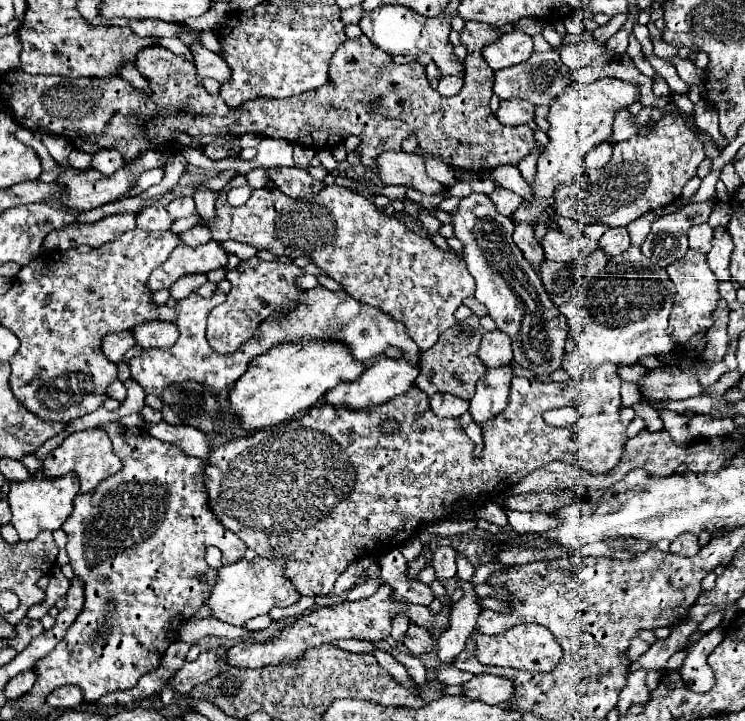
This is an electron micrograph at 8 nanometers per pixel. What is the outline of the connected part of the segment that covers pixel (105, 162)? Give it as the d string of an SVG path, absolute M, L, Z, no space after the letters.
M102 149L102 151L98 151L98 153L94 155L94 161L92 161L92 167L104 171L106 175L112 175L112 173L118 171L122 165L124 165L124 157L122 157L122 153L116 151L116 149Z

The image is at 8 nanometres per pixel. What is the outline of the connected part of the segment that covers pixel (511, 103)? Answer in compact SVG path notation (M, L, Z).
M508 99L508 101L500 103L496 119L502 125L510 125L510 127L526 125L526 123L530 123L534 119L534 111L536 111L536 107L532 103L528 103L528 101Z

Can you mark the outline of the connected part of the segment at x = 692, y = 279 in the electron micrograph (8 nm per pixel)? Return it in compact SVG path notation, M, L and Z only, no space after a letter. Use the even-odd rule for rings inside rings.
M690 249L688 255L684 255L682 259L678 259L678 263L666 267L666 271L676 285L674 309L670 313L670 335L674 335L676 343L686 343L694 333L712 327L712 311L716 309L716 303L720 299L718 281L708 267L706 255L694 249Z

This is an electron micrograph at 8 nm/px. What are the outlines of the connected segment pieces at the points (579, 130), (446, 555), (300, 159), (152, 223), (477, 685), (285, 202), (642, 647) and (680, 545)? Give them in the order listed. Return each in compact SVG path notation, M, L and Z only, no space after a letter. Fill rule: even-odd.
M614 77L600 79L600 81L594 81L588 85L572 83L570 87L566 87L566 91L554 101L554 105L550 105L550 113L548 113L550 143L548 143L544 155L540 155L540 159L538 159L536 183L532 187L534 203L528 207L526 207L526 203L522 203L522 207L518 207L518 211L510 219L514 223L536 225L540 213L548 213L550 229L554 229L556 223L552 221L552 215L554 215L554 189L556 189L556 185L572 183L572 179L578 179L578 175L582 175L586 153L594 145L598 145L610 137L614 111L628 107L630 103L638 101L638 97L640 97L640 91L634 83L626 83L626 81L620 81Z
M442 545L442 547L438 547L434 551L434 555L432 555L432 567L436 569L436 577L440 581L456 575L456 559L458 559L458 553L452 547Z
M302 145L294 147L294 163L302 169L310 167L310 161L312 161L314 155L316 155L316 151L312 147L302 147Z
M154 203L136 213L136 227L144 231L168 231L174 219L162 203Z
M478 675L462 687L466 697L480 699L490 705L508 705L514 697L514 683L508 677L498 675Z
M244 175L232 177L228 185L220 191L220 197L216 199L216 217L206 223L216 241L232 239L252 245L256 249L266 249L274 255L288 255L288 257L304 255L314 259L316 265L320 265L320 269L324 269L334 281L338 281L346 289L346 293L350 293L354 299L374 305L384 313L388 313L390 317L394 317L396 321L404 323L408 335L416 341L416 345L422 351L430 349L446 329L458 323L454 311L462 305L464 297L472 297L476 291L474 277L466 269L464 261L460 261L454 253L438 249L430 241L430 237L418 235L398 219L388 217L358 191L346 189L342 185L330 185L326 187L326 191L322 191L322 195L314 199L300 199L300 211L298 211L296 201L278 191L276 187L254 189L244 205L232 207L226 199L226 193L232 187L240 185L246 185L246 177Z
M634 637L634 639L630 641L630 647L626 649L626 657L628 657L628 661L636 661L640 655L644 655L644 653L648 651L648 647L650 647L650 643L640 641L638 637Z
M682 533L678 535L672 543L670 543L670 551L672 553L678 553L682 557L692 557L700 551L700 545L698 545L698 537L690 535L690 533Z

